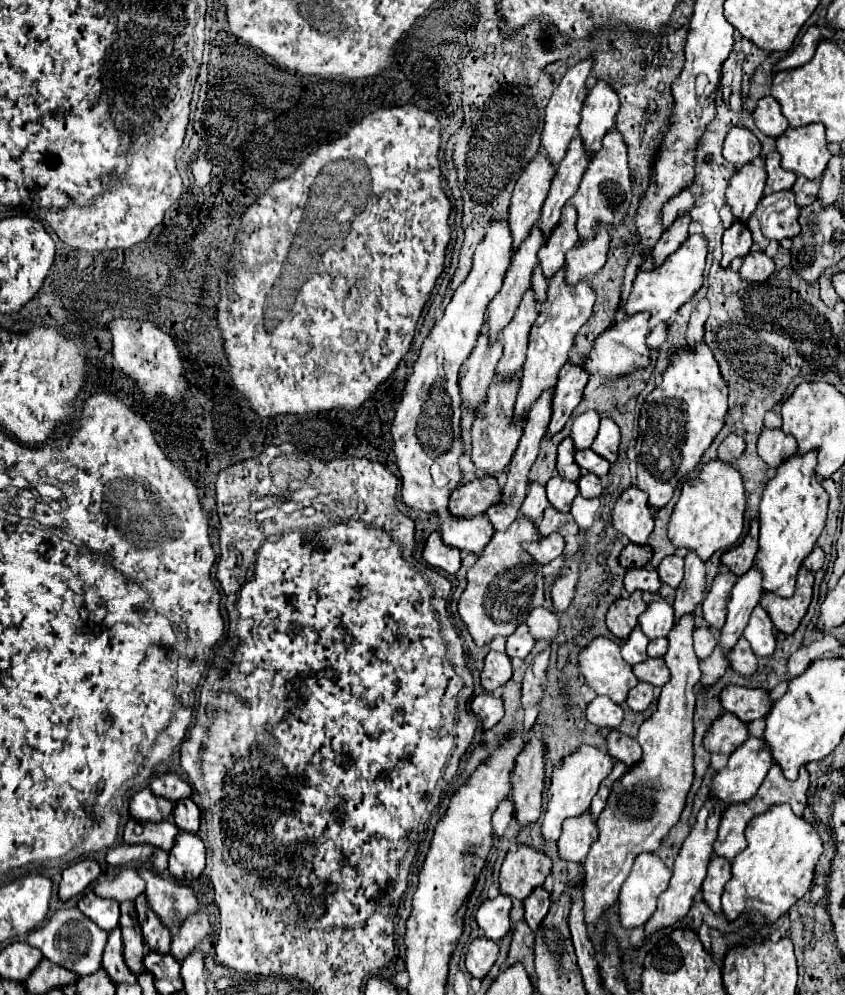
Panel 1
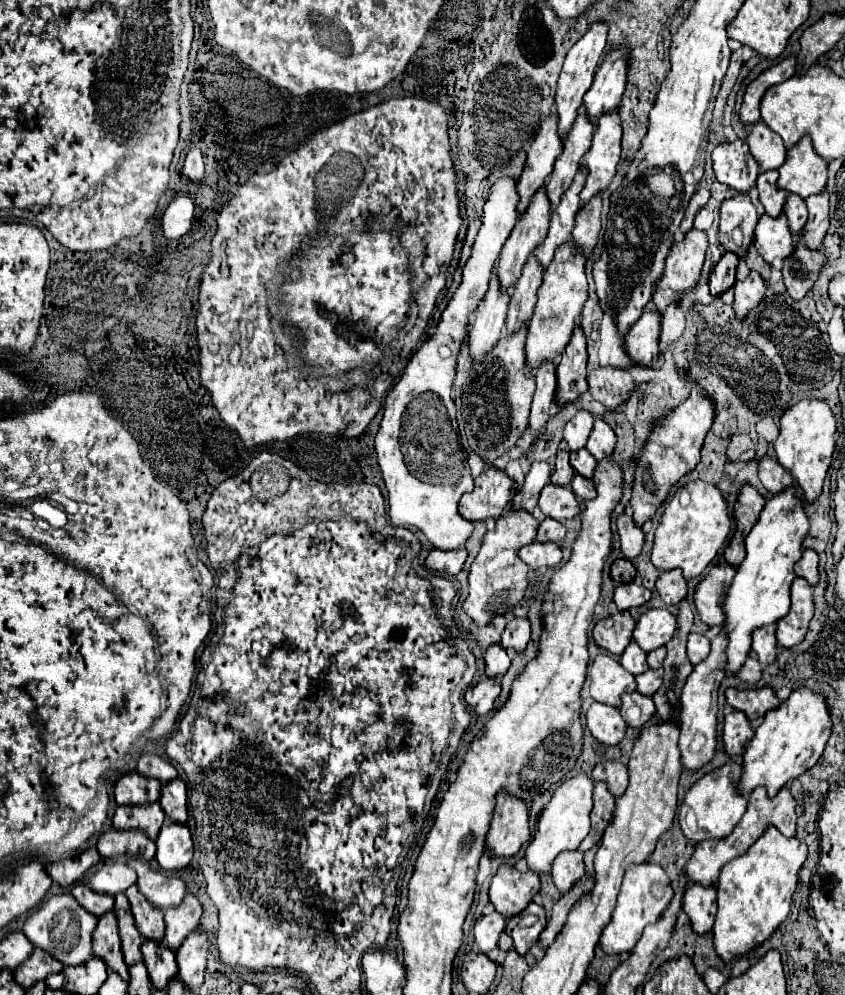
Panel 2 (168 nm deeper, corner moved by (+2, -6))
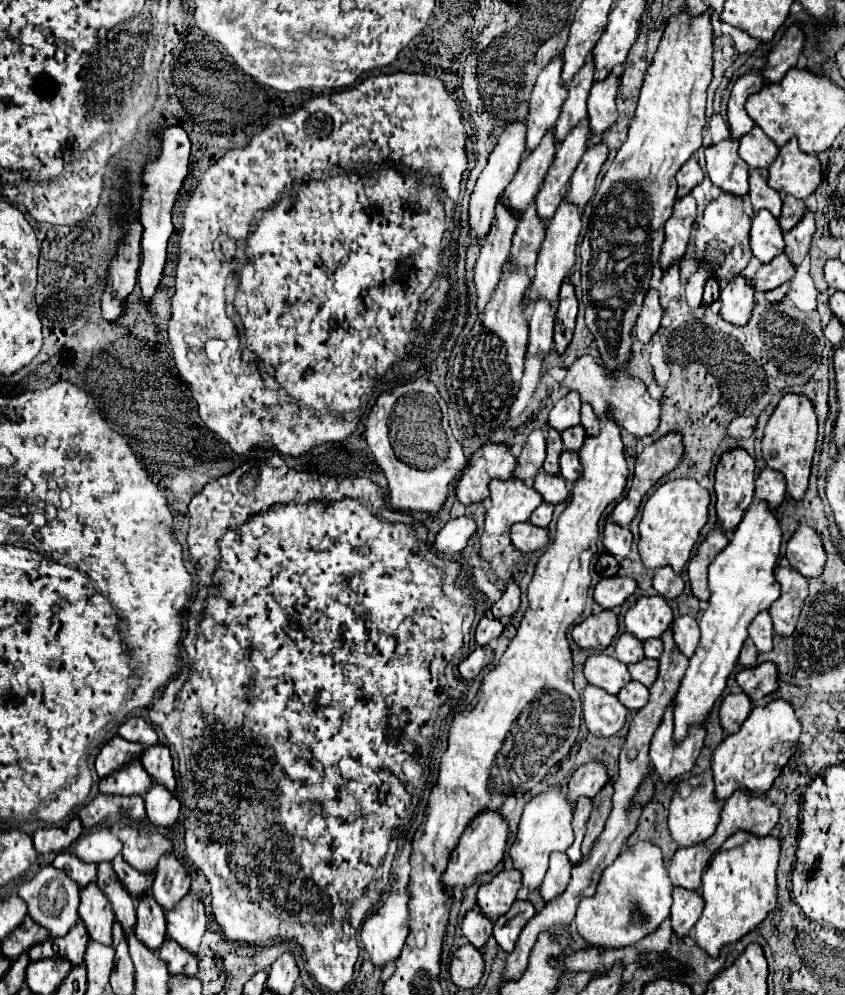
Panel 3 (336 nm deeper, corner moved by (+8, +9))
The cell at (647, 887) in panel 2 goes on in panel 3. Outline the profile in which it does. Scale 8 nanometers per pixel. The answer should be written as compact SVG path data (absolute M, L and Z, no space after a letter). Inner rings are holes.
M638 842L624 848L614 864L602 872L596 894L578 904L574 922L588 944L624 948L654 932L660 922L670 916L670 906L672 882L664 866L662 852L652 842Z

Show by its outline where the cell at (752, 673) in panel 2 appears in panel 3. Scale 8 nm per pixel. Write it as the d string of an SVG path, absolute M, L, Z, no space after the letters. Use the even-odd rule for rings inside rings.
M748 638L748 640L744 642L744 646L742 646L742 652L740 652L738 662L740 662L744 668L750 668L750 666L756 664L756 656L758 656L758 650L756 650L756 646L752 644L752 640Z

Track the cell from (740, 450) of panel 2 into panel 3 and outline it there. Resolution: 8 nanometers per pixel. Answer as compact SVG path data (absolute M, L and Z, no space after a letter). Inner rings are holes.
M742 416L742 418L734 418L728 426L728 436L736 438L736 440L748 440L754 434L754 426L756 426L756 418L754 416Z

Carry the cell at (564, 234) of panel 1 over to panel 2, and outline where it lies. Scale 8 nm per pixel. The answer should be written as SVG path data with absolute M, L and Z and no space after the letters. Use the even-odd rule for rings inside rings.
M580 167L578 173L572 179L572 185L564 191L558 207L552 211L552 221L550 221L550 229L546 233L546 239L538 245L538 249L534 249L534 255L538 257L538 261L548 267L550 259L554 257L556 247L560 247L562 243L566 243L572 237L572 229L574 229L574 217L580 211L580 191L584 187L586 181L586 167Z

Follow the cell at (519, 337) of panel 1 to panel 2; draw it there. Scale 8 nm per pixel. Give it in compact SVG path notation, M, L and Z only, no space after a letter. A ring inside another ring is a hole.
M534 255L524 263L522 275L518 283L512 289L510 305L508 305L508 319L506 319L506 331L514 333L522 327L526 319L530 319L534 305L536 305L536 291L542 283L542 265L536 261Z

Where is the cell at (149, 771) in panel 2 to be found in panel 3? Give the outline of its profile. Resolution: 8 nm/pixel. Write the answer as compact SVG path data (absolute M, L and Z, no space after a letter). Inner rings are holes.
M130 718L128 722L124 722L118 730L118 734L128 740L128 742L140 742L146 748L156 746L160 740L156 736L156 732L152 730L152 726L144 720L144 718Z

